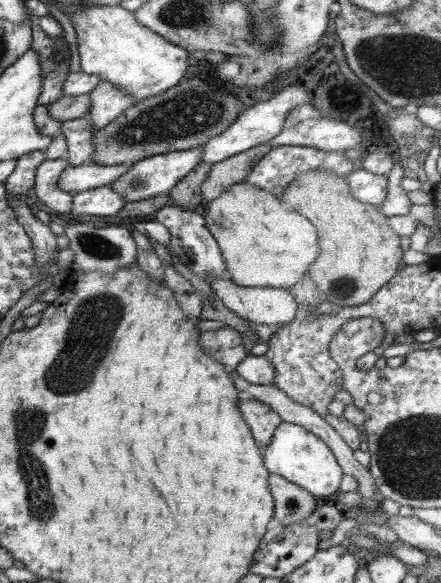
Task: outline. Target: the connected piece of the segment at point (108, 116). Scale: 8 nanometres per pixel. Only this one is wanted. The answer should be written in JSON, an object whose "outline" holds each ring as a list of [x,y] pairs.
{"outline":[[[102,80],[88,95],[91,97],[91,108],[87,116],[95,130],[113,122],[136,103],[133,97],[109,81]]]}

